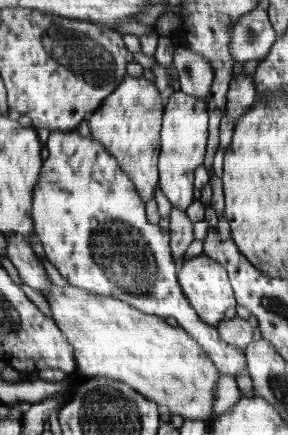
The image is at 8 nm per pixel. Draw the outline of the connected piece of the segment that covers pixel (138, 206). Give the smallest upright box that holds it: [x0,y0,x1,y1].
[34,129,247,378]

